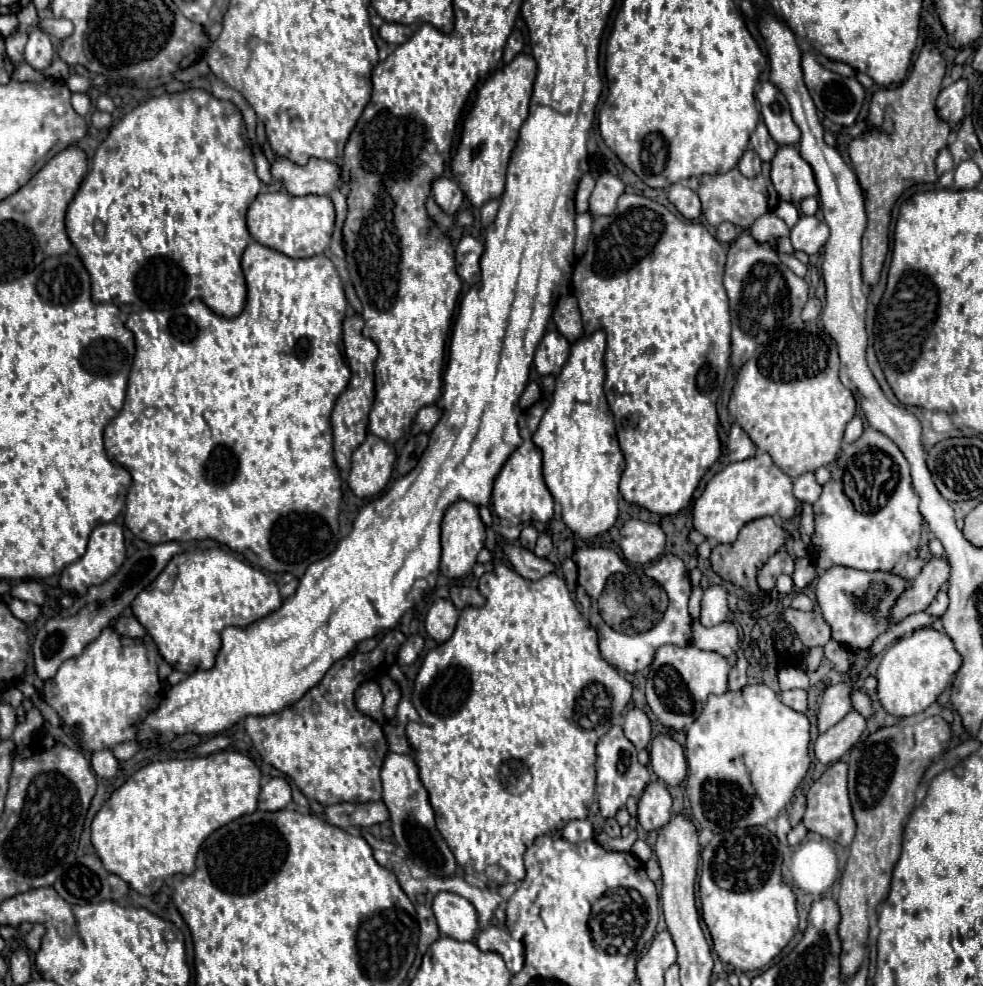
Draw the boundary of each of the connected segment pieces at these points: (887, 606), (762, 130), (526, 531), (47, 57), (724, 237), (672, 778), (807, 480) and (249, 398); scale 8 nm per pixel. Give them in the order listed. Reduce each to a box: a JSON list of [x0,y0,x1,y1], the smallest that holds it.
[[815,566,911,650],[751,120,777,162],[519,526,539,550],[25,30,53,70],[717,222,737,242],[651,734,687,786],[793,472,821,504],[103,242,351,578]]

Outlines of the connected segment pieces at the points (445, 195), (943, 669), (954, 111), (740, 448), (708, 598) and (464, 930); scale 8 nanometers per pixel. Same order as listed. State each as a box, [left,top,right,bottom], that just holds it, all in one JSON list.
[[432,178,463,214],[877,628,961,718],[937,78,967,124],[727,422,755,460],[701,586,729,626],[433,892,477,940]]

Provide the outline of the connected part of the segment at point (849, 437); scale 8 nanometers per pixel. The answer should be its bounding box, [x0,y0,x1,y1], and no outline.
[845,416,863,442]

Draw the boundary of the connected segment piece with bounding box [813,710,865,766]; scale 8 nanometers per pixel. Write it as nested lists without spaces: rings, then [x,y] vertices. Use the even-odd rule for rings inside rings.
[[[851,710],[839,724],[829,728],[825,734],[819,734],[813,744],[815,758],[825,766],[837,762],[859,740],[863,730],[865,718],[859,712]]]

